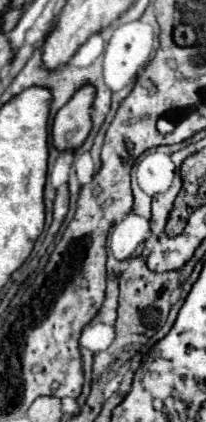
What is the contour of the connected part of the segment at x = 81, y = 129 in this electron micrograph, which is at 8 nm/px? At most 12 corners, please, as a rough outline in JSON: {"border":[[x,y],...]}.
{"border":[[94,87],[54,115],[52,143],[76,151],[92,129]]}

